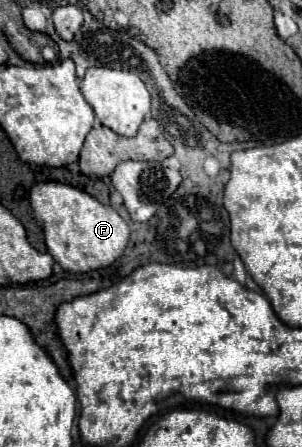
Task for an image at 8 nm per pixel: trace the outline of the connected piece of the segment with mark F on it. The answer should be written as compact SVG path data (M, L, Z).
M39 182L29 191L29 200L35 212L37 224L45 232L47 252L53 260L67 272L89 272L111 266L125 250L130 238L129 213L122 207L119 210L105 205L89 196L83 190L77 190L61 182Z

